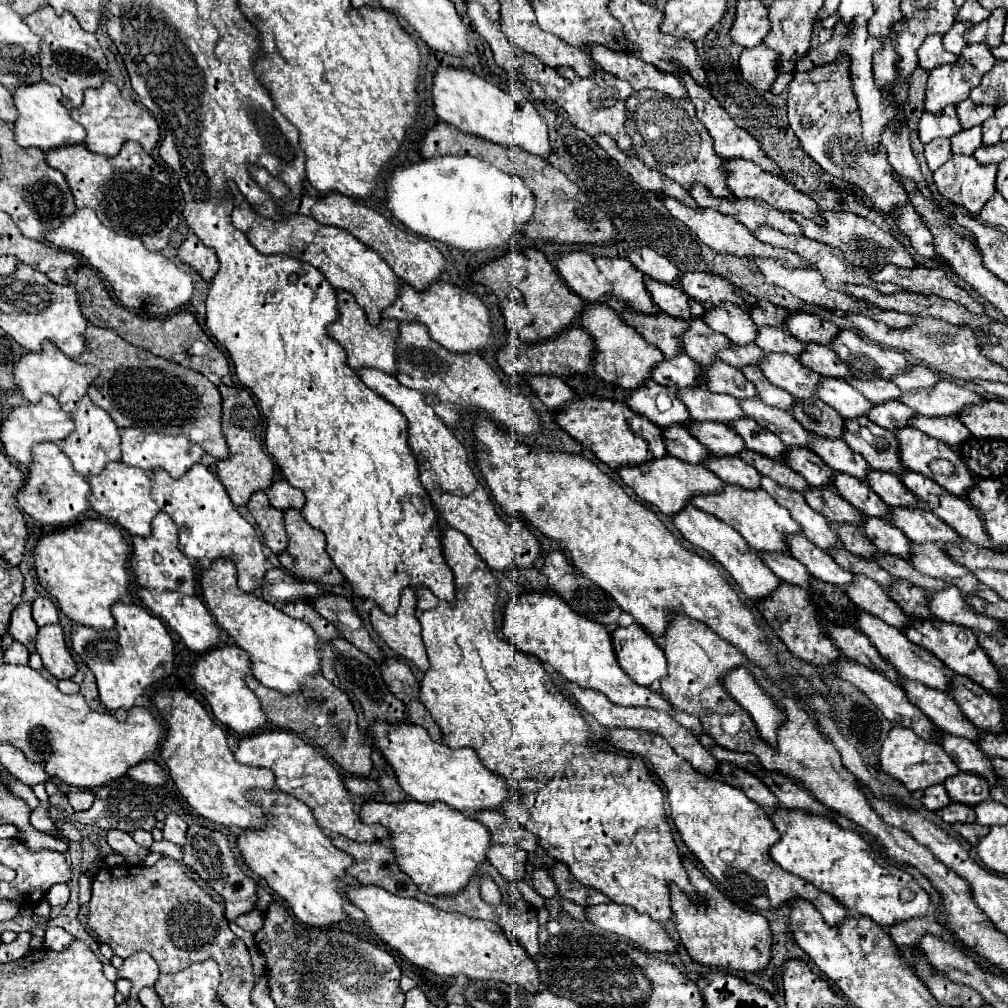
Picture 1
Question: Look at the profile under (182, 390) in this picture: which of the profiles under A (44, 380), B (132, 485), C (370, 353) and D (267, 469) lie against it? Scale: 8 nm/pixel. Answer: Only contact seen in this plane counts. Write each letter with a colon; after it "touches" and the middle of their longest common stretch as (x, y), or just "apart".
A: touches (91, 365)
B: apart
C: apart
D: touches (221, 427)

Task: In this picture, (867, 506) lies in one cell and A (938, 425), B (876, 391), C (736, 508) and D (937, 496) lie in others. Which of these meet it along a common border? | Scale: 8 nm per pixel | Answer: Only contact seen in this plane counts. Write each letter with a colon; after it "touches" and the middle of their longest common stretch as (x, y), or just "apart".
A: apart
B: apart
C: apart
D: apart

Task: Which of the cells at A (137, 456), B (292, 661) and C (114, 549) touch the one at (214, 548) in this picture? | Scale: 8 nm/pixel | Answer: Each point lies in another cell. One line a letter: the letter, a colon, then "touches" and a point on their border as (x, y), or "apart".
A: touches (171, 475)
B: touches (236, 572)
C: apart

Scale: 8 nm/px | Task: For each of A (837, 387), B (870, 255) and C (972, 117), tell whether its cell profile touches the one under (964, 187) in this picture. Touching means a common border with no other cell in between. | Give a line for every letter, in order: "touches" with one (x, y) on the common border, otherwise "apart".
A: apart
B: apart
C: apart

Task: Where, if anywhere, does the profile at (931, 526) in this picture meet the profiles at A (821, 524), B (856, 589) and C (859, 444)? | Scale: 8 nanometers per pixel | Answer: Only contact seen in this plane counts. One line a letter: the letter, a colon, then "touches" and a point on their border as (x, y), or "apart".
A: apart
B: apart
C: apart

